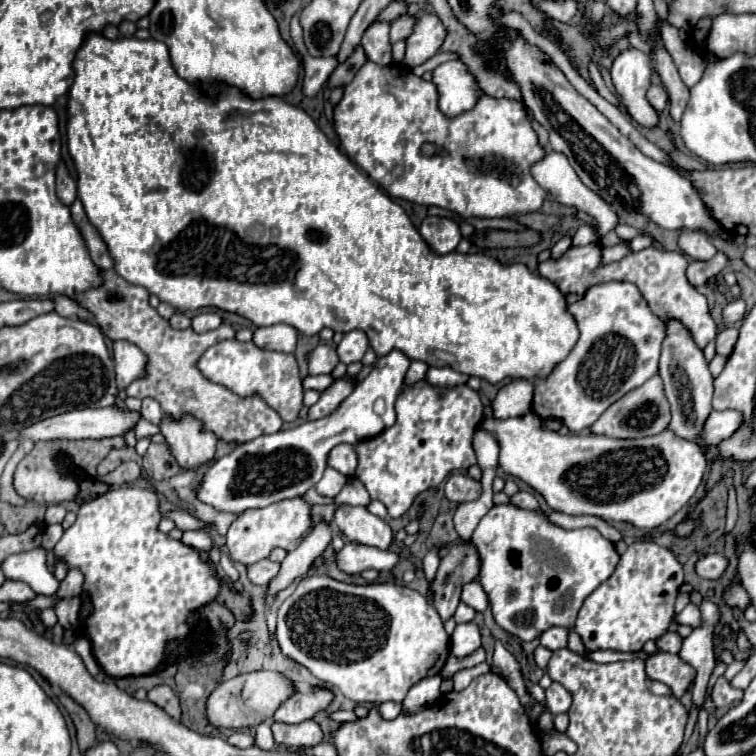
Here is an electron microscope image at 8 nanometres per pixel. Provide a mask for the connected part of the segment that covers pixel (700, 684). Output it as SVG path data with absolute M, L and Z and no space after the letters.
M703 600L699 608L703 614L703 624L683 640L683 648L679 656L681 660L685 660L697 670L697 678L693 684L693 702L701 706L709 676L715 668L715 648L711 638L713 638L715 626L719 624L719 612L717 612L717 606L709 600Z

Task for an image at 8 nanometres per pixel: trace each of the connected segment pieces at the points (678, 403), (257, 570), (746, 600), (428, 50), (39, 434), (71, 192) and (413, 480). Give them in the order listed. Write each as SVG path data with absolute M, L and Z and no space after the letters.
M667 318L663 320L665 324L665 338L663 338L663 346L661 346L661 358L659 358L659 376L663 380L663 386L665 386L665 396L671 404L671 424L669 428L679 436L679 438L687 438L687 440L693 440L697 442L699 446L701 440L699 440L699 430L703 426L703 418L707 418L707 414L711 412L711 396L713 396L713 376L709 372L709 366L707 366L707 360L703 356L703 350L695 344L693 340L693 334L691 330L687 330L687 326L677 320L677 318Z
M259 560L259 562L247 566L249 582L257 584L257 586L265 586L277 572L279 572L279 564L271 562L271 560Z
M735 574L733 578L731 578L731 582L729 582L729 586L725 588L725 592L723 592L723 602L725 602L725 606L729 606L731 610L741 610L741 612L745 612L753 602L751 602L751 596L749 596L749 592L745 590L745 586L743 586L743 582L741 582L741 576L739 574Z
M417 12L413 34L407 38L407 54L403 58L405 68L415 68L439 52L439 46L445 38L445 28L436 14L431 12Z
M107 406L103 410L73 410L73 412L65 412L53 418L45 418L39 420L23 430L19 430L19 438L27 438L31 442L39 442L39 440L55 440L55 438L71 438L71 440L81 440L81 438L91 438L91 440L99 440L99 438L109 438L109 436L121 436L123 432L135 428L139 414L131 412L127 408L119 408L119 406Z
M63 160L57 164L57 196L67 206L77 198L77 184L71 178Z
M427 382L403 386L397 398L395 426L355 444L359 454L355 476L365 484L371 500L383 502L391 518L401 518L423 490L441 484L453 470L467 470L477 462L471 440L481 418L483 404L469 386L451 390L439 390Z

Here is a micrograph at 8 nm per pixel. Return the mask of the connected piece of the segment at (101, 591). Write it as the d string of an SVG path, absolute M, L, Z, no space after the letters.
M135 486L111 488L103 496L81 504L75 524L65 530L53 550L69 568L79 568L85 574L83 590L89 594L93 604L93 612L87 616L85 626L93 656L111 678L151 674L163 660L165 644L169 640L183 640L189 634L187 616L199 606L213 602L219 592L213 564L203 562L197 548L185 546L179 540L169 540L167 534L159 532L159 520L161 512L155 492Z

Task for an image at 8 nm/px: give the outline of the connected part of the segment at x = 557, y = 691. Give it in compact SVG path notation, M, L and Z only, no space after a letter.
M553 682L545 690L545 696L547 696L547 708L553 716L561 714L561 712L567 712L569 706L571 706L571 694L559 682Z

